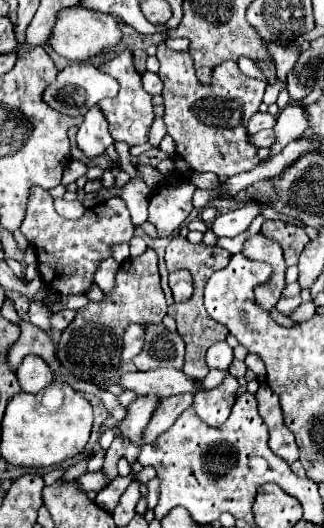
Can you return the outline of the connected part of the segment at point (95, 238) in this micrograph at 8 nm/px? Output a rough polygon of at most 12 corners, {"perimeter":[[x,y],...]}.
{"perimeter":[[32,187],[20,231],[56,297],[86,295],[112,243],[130,241],[112,197],[76,221]]}

